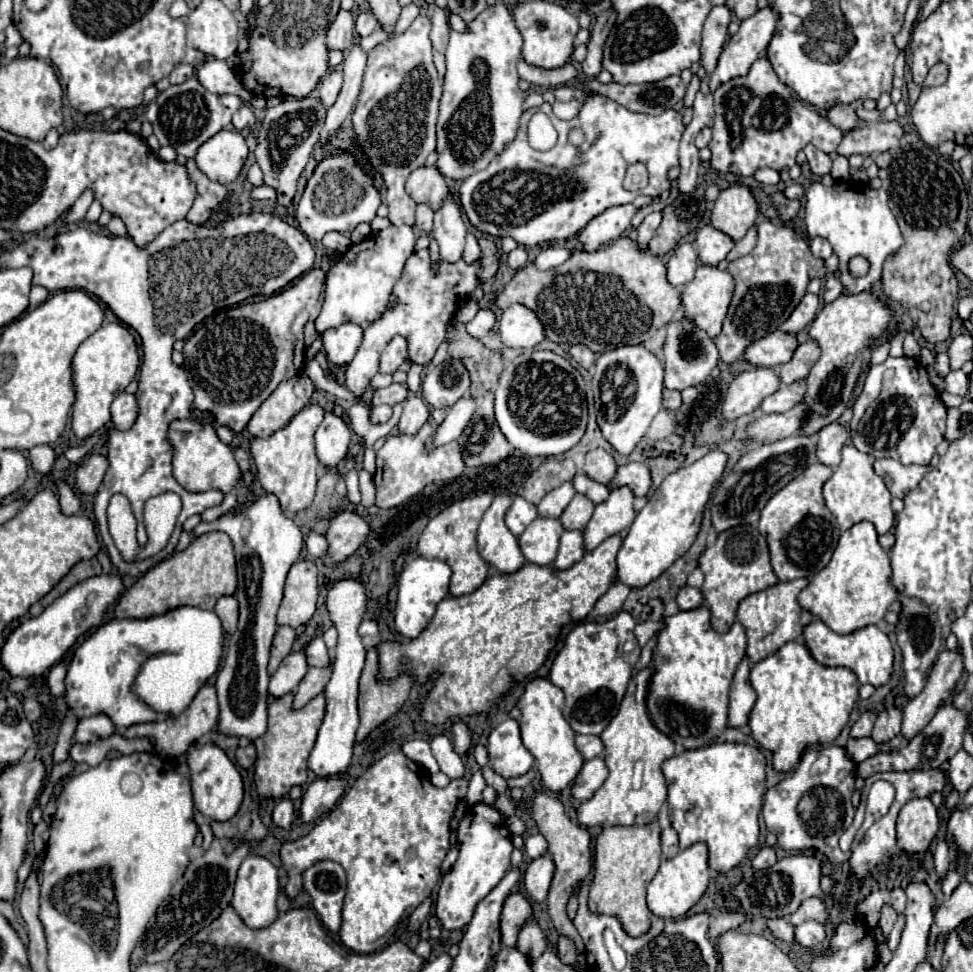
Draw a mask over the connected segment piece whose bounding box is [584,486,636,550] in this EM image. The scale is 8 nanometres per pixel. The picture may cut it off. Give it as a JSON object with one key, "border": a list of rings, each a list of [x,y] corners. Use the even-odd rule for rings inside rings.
{"border":[[[610,488],[608,500],[596,506],[592,520],[584,528],[584,546],[586,550],[596,548],[608,536],[624,532],[634,522],[634,494],[630,488]]]}

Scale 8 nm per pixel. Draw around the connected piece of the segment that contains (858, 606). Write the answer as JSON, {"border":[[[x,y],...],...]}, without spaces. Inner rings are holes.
{"border":[[[858,522],[840,536],[830,564],[810,580],[810,584],[800,592],[798,602],[836,634],[850,634],[884,620],[894,594],[890,556],[880,546],[874,524]]]}

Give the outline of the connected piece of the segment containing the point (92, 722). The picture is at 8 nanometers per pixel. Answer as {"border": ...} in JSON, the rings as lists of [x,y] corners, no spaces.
{"border":[[[104,714],[82,718],[78,722],[78,728],[74,732],[74,742],[78,744],[94,744],[98,740],[104,740],[116,732],[112,720]]]}

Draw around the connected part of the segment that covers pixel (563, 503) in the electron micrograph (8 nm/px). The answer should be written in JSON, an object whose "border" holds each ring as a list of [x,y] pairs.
{"border":[[[566,482],[560,484],[558,488],[554,488],[552,492],[548,492],[542,502],[536,506],[540,516],[548,516],[548,518],[560,518],[560,514],[566,510],[566,506],[570,504],[570,500],[574,498],[574,484]]]}

